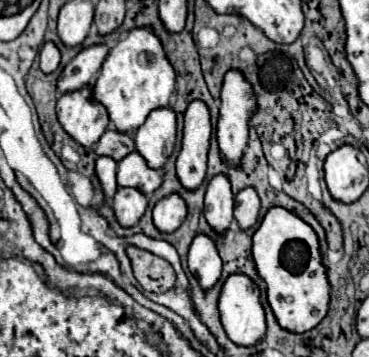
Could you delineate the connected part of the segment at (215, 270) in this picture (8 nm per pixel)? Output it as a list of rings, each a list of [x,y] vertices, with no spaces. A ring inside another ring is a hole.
[[[198,235],[192,241],[190,253],[188,253],[188,269],[192,275],[198,277],[202,291],[208,291],[218,283],[220,271],[222,271],[222,261],[220,261],[216,245],[210,237]]]

